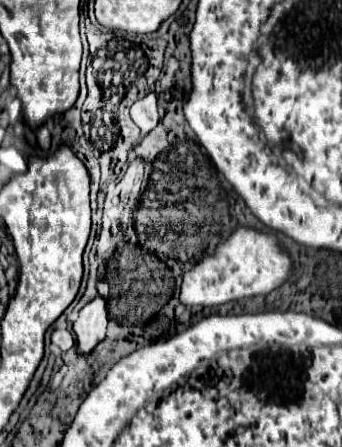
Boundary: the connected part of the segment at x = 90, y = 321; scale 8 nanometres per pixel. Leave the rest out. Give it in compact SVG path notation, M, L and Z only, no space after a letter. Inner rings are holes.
M97 295L79 311L77 321L73 323L79 353L93 351L93 347L105 339L105 329L107 329L107 305L105 299Z

